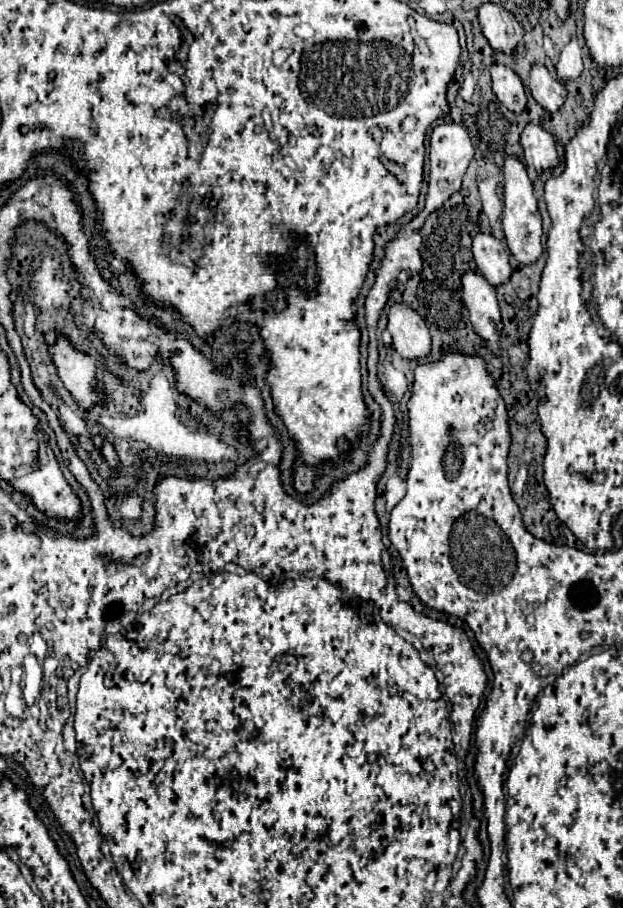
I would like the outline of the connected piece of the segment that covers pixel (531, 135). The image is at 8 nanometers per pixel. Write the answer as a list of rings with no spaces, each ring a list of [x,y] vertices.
[[[539,124],[525,126],[521,134],[521,144],[525,148],[525,162],[533,166],[537,172],[559,166],[555,138],[549,132],[545,132]]]

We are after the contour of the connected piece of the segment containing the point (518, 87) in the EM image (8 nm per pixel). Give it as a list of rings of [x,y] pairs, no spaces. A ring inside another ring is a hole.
[[[495,64],[491,68],[491,78],[493,78],[493,92],[497,100],[513,112],[523,112],[527,106],[527,98],[521,78],[503,64]]]

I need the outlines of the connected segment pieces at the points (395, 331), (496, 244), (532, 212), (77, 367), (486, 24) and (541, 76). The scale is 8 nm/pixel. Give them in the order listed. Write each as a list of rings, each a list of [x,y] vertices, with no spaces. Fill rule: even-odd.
[[[393,304],[389,312],[389,326],[393,338],[393,348],[407,360],[425,358],[431,352],[429,328],[423,324],[423,318],[407,308],[405,304]]]
[[[479,234],[473,240],[473,258],[477,270],[491,286],[501,286],[511,278],[511,264],[505,246],[491,234]]]
[[[509,156],[503,166],[505,174],[505,206],[503,206],[503,234],[507,248],[515,256],[517,262],[521,264],[533,264],[543,252],[543,230],[541,230],[541,214],[537,208],[537,200],[533,196],[533,184],[527,176],[527,170],[521,160],[515,156]]]
[[[63,334],[57,336],[57,344],[51,346],[49,352],[57,366],[59,378],[83,410],[89,410],[95,402],[101,400],[95,392],[95,364],[85,352],[79,352]]]
[[[483,4],[479,8],[479,24],[483,36],[497,52],[513,54],[517,44],[523,40],[523,26],[499,4]]]
[[[535,64],[529,76],[529,90],[531,96],[545,112],[557,112],[565,102],[565,86],[549,74],[545,66]]]

